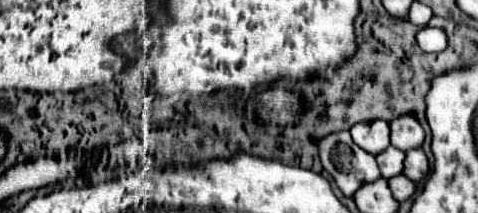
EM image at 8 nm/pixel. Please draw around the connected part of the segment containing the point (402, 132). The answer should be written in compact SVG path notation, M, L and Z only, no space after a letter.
M409 115L397 117L389 125L391 125L391 145L393 147L397 147L401 151L421 147L425 133L423 133L423 127L413 117L409 117Z

